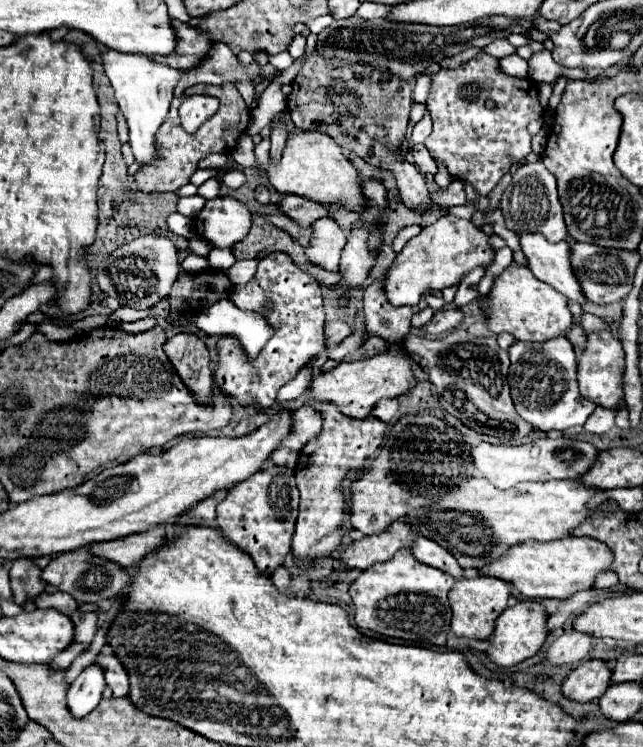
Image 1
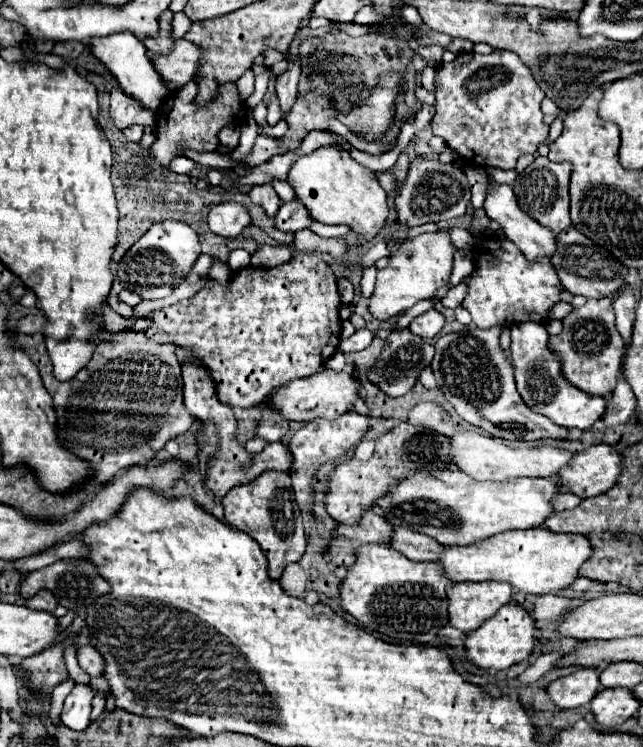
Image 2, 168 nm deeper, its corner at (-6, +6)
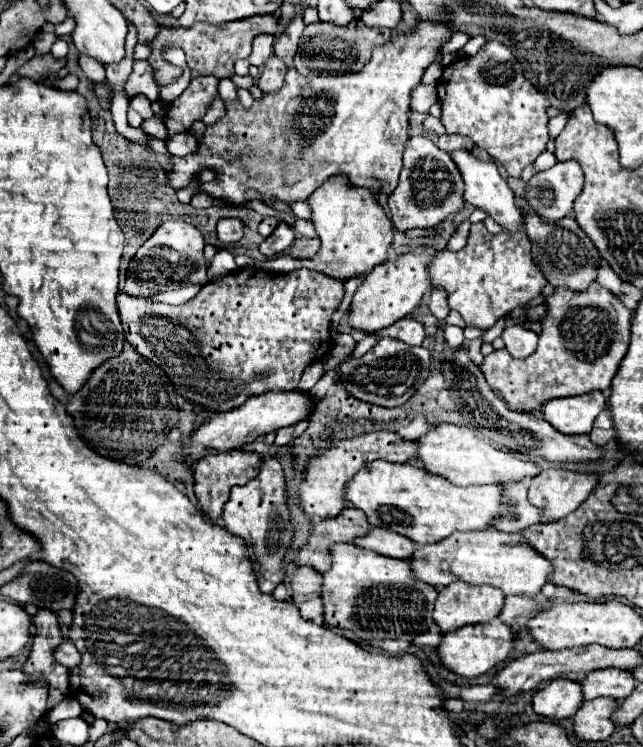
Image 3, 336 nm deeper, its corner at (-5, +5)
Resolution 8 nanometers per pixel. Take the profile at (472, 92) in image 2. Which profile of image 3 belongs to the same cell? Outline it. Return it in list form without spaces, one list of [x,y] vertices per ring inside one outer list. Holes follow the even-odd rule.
[[[488,41],[478,55],[448,65],[436,89],[446,133],[470,137],[478,147],[486,149],[490,157],[504,165],[510,177],[520,177],[522,171],[546,151],[550,139],[550,117],[546,115],[546,109],[550,107],[550,101],[546,101],[546,97],[542,97],[542,93],[538,93],[538,89],[522,75],[522,67],[506,45]],[[500,77],[506,77],[508,81],[498,85]]]

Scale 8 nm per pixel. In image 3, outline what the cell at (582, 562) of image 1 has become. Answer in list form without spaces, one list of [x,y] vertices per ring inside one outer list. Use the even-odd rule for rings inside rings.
[[[494,529],[458,531],[434,545],[416,545],[408,561],[414,575],[436,591],[452,581],[464,581],[468,585],[498,587],[504,595],[536,595],[542,585],[548,583],[552,571],[550,561],[536,553],[520,533],[502,533]]]

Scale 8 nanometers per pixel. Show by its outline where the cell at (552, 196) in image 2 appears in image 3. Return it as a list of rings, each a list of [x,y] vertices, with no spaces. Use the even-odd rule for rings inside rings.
[[[558,161],[552,169],[532,175],[526,199],[546,221],[558,221],[572,211],[572,203],[582,191],[584,173],[578,161]]]

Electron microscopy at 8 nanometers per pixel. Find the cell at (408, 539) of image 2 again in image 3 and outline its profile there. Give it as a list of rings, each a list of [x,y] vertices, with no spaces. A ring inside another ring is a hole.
[[[372,527],[370,533],[366,533],[366,537],[360,537],[358,541],[354,541],[354,545],[376,551],[386,557],[394,557],[394,559],[408,559],[414,551],[414,541],[410,541],[386,527]]]

